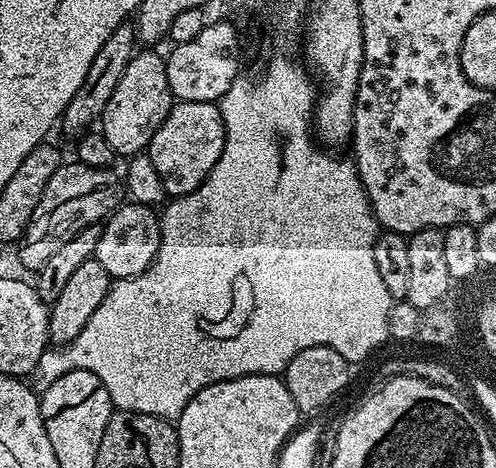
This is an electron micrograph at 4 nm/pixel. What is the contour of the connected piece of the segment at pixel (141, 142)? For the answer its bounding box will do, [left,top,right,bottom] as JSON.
[98,50,174,158]

